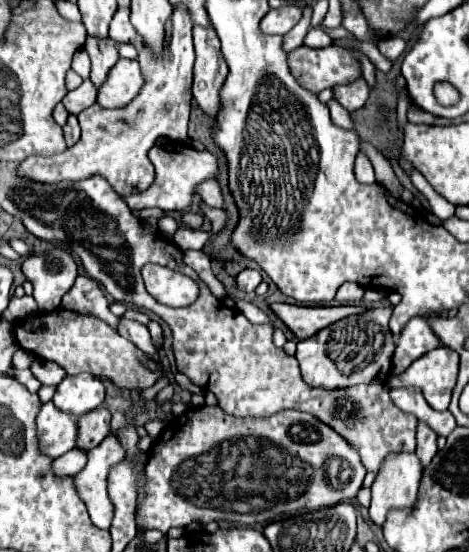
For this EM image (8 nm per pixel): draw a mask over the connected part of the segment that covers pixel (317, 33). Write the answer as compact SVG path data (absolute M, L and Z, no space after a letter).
M321 26L319 28L311 28L309 34L305 36L305 46L311 46L311 48L325 48L325 46L329 46L327 32Z

